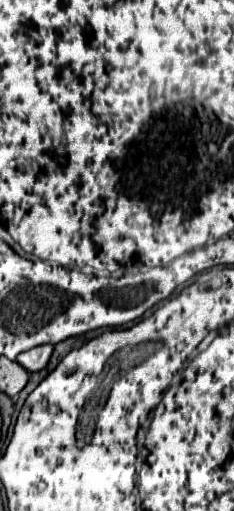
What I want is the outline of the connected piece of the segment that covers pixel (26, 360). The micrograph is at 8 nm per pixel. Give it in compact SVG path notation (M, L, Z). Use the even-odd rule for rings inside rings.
M46 344L46 346L36 346L36 348L28 350L28 352L22 352L22 354L16 358L16 362L22 364L22 366L26 368L26 372L38 372L38 370L42 370L42 368L48 364L48 358L50 358L50 354L52 354L52 348L54 348L54 346L50 346L50 344Z

